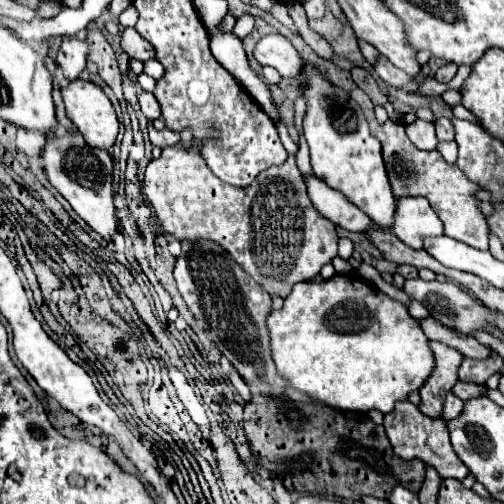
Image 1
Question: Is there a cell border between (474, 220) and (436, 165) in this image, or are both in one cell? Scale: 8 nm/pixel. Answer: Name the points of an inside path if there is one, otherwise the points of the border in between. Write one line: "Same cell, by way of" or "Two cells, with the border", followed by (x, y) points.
Same cell, by way of (470, 216)

